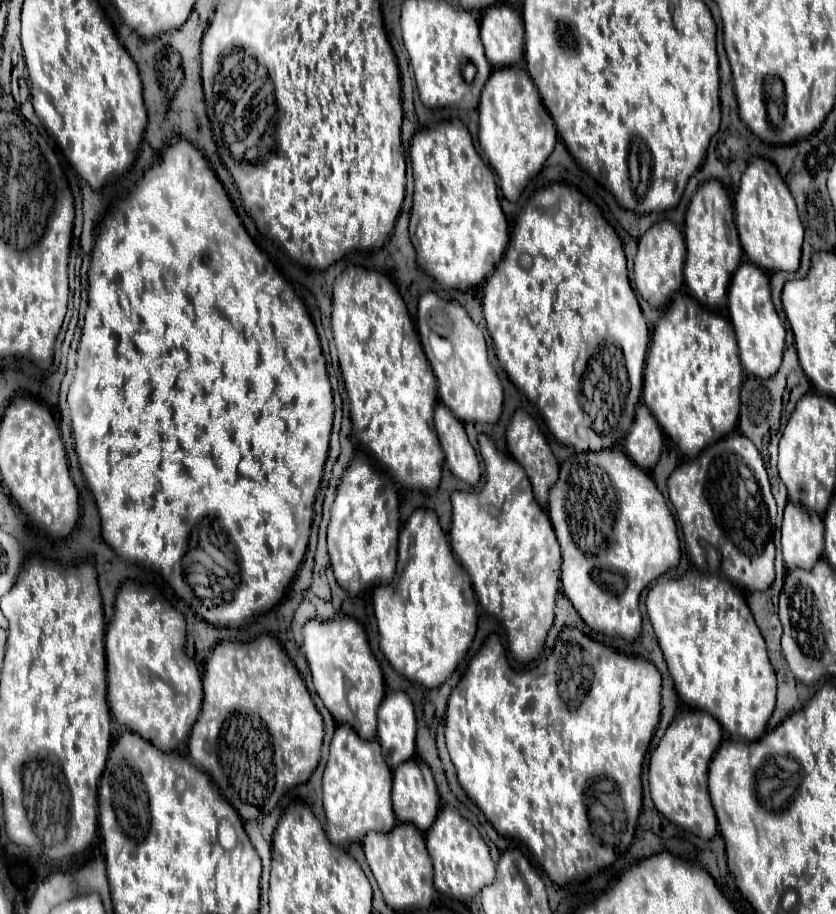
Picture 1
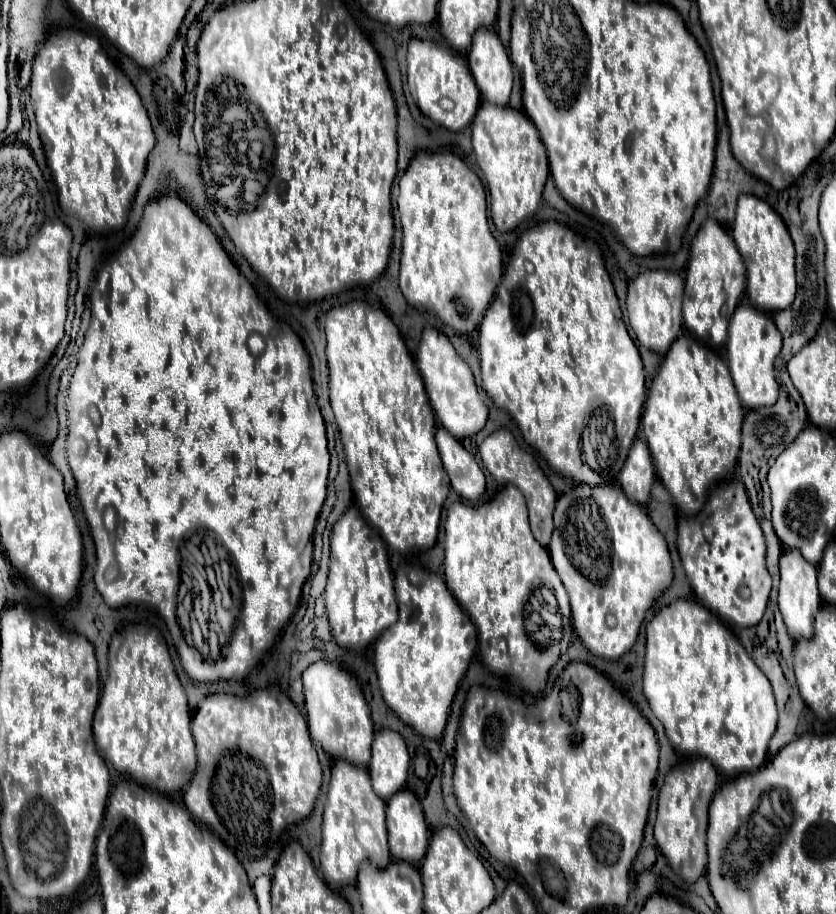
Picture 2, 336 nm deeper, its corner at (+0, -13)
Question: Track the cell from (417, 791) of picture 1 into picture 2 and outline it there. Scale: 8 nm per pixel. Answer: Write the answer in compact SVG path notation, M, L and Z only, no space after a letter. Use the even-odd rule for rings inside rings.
M406 789L386 801L386 825L394 859L418 865L428 847L428 825L420 801Z

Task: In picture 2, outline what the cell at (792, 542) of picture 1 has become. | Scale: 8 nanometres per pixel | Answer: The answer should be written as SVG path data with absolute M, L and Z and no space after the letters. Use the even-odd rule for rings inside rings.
M784 551L780 557L780 587L778 587L778 609L782 613L784 625L792 639L812 639L814 635L814 615L820 609L816 567L806 563L796 551Z

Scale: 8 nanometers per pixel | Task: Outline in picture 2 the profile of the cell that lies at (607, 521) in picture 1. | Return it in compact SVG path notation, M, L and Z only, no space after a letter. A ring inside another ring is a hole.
M576 485L568 493L560 495L556 503L554 525L556 529L552 533L548 551L552 565L570 597L574 629L592 655L614 661L632 649L646 611L672 583L672 559L666 541L646 515L646 509L634 507L634 503L630 503L630 499L626 499L622 489L616 485Z

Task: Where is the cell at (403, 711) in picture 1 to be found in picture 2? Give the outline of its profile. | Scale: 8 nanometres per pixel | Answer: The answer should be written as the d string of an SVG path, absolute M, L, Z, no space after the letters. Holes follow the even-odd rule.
M380 729L374 735L372 761L368 767L374 793L386 801L400 791L408 777L408 765L410 755L404 739L396 731Z

